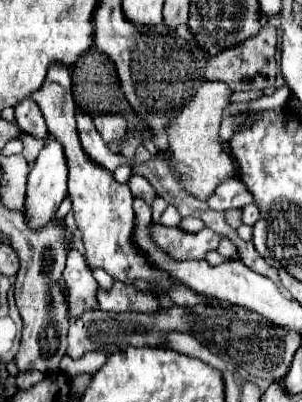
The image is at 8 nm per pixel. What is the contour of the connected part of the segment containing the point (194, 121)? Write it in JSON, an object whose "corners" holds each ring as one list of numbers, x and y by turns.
{"corners":[[205,82,193,100,183,108,183,112,169,126,169,152,173,156,173,170,183,182,183,186,199,200,207,200,213,196,215,188,235,176,235,160,227,148,219,140,219,128,225,110,231,106,229,96,233,90,225,82]]}

